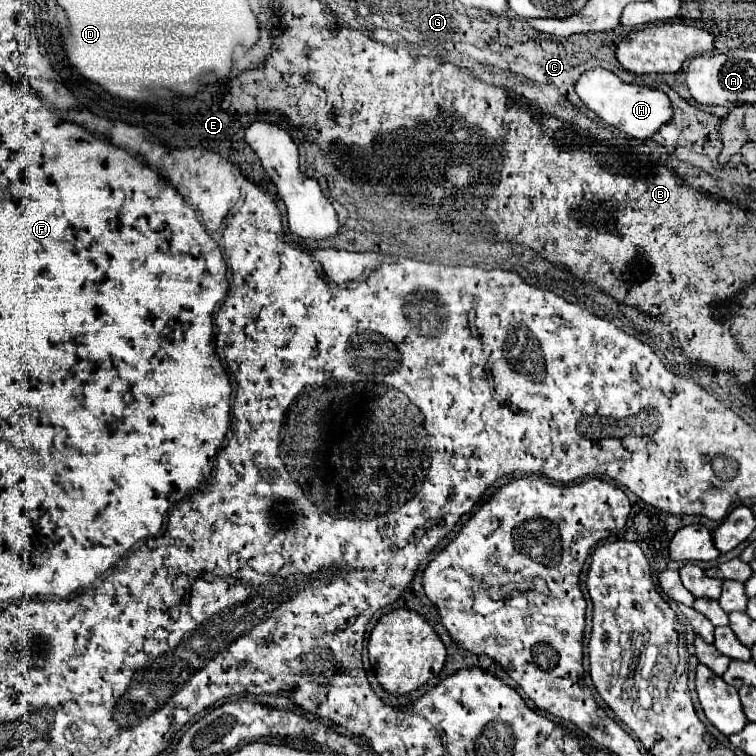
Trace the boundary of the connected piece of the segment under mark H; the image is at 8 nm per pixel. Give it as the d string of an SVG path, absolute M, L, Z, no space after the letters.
M591 68L581 74L581 78L575 82L575 92L581 98L581 102L593 110L601 120L607 124L613 124L615 128L623 130L625 134L633 138L649 138L653 136L667 120L671 120L671 102L665 92L651 90L647 86L633 86L625 84L619 76L605 68Z

